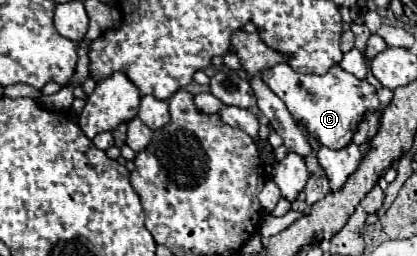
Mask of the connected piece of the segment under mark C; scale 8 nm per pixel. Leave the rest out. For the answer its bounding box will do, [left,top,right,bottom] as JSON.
[261,62,379,150]

